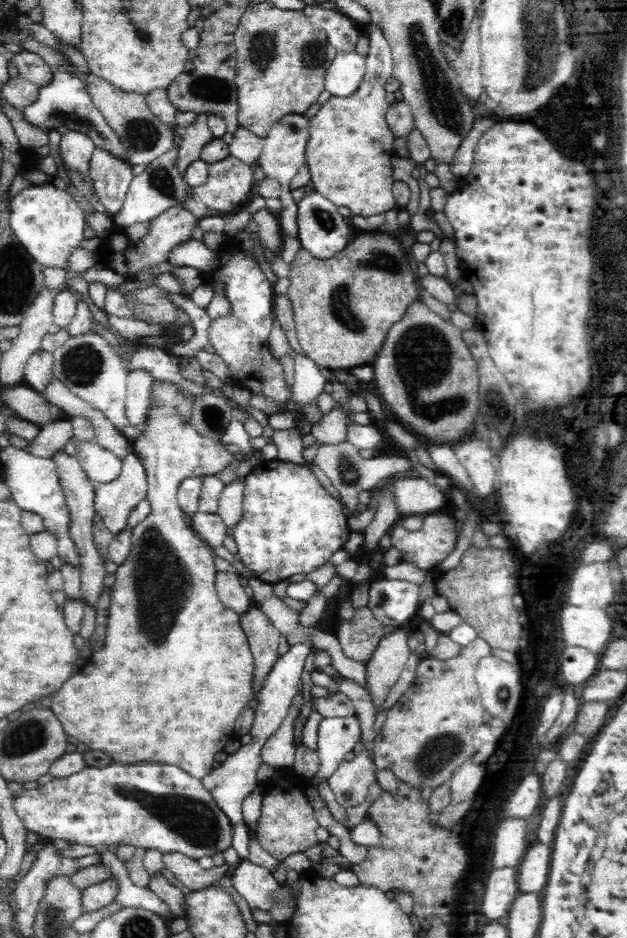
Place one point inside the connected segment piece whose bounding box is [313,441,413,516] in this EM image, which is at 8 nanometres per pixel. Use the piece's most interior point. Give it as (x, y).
(348, 472)

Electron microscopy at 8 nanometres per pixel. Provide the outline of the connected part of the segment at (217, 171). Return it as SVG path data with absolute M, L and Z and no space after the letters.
M229 155L224 160L209 165L206 182L202 186L193 187L194 196L209 209L220 211L221 214L234 214L242 209L244 205L241 201L255 186L252 174L254 174L253 167Z

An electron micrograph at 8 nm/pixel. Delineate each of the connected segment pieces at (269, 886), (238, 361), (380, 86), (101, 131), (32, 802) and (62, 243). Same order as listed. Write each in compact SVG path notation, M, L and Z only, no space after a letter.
M249 859L243 860L230 871L234 889L240 893L250 908L269 912L276 903L272 896L281 888L281 884L274 879L271 871L254 864Z
M190 239L174 245L170 249L167 262L178 266L196 268L204 284L210 284L214 292L226 294L229 312L211 320L207 328L207 342L212 350L226 362L234 376L234 385L248 388L251 394L262 394L276 406L284 406L293 396L293 387L286 383L280 359L272 355L268 336L273 326L275 293L273 285L260 270L260 265L250 258L244 250L224 250L224 242L217 251L210 250L202 241Z
M369 23L363 28L370 40L365 57L365 76L361 86L348 99L331 96L314 118L310 119L306 163L315 190L337 208L346 207L354 216L378 216L393 210L393 168L391 158L396 156L393 143L396 137L386 121L389 105L385 84L393 74L393 56L390 43L382 34L382 23Z
M58 68L53 70L53 80L44 87L39 87L39 96L37 102L34 102L31 106L24 108L21 110L24 116L24 120L30 123L34 128L43 130L60 130L60 131L74 131L81 134L84 134L86 137L90 138L95 145L95 148L100 148L101 150L106 150L109 154L114 154L116 157L122 159L122 161L126 161L128 165L129 159L128 153L126 153L126 149L120 143L120 137L108 127L108 123L106 123L106 119L96 106L92 103L92 98L90 94L87 92L87 88L83 84L83 81L76 75L71 74L67 68Z
M156 762L118 764L104 768L84 767L66 778L52 779L44 785L19 793L11 791L15 814L28 831L44 840L67 840L71 844L96 846L99 844L134 845L134 856L125 862L130 881L138 887L147 887L149 872L143 865L145 849L156 849L162 854L179 852L192 860L214 856L232 846L233 827L230 819L218 807L210 791L200 779L190 776L180 767Z
M57 183L34 184L24 187L12 200L10 225L18 241L30 253L32 259L42 267L68 266L68 257L84 240L85 214L72 195Z

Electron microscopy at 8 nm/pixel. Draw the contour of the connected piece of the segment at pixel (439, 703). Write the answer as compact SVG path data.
M476 637L467 644L456 658L438 660L422 658L416 668L412 686L404 692L399 702L389 708L381 731L376 735L373 754L377 770L391 770L397 779L410 787L435 789L450 780L453 772L468 758L474 756L472 734L483 725L484 705L475 681L475 670L482 656L488 656L492 648L482 638Z

